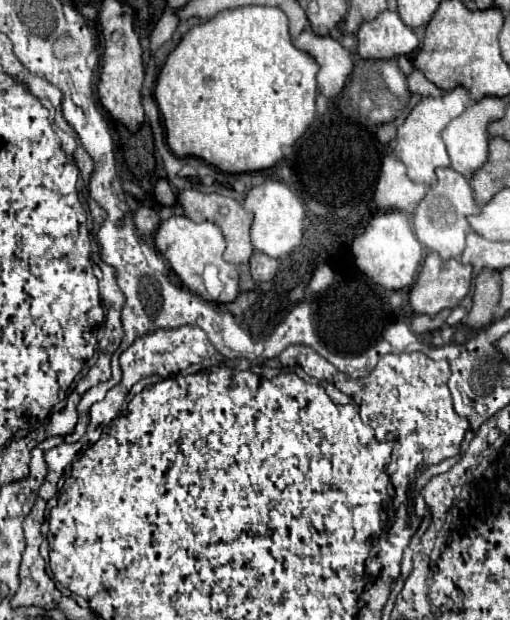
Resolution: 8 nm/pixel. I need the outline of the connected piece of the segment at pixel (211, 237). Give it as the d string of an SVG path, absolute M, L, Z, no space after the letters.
M174 215L162 221L156 231L156 249L168 259L170 267L182 279L182 283L192 293L198 293L206 301L232 303L238 295L240 271L236 265L230 265L228 261L222 259L224 247L226 247L226 241L222 237L222 231L212 221L194 223L186 215Z

